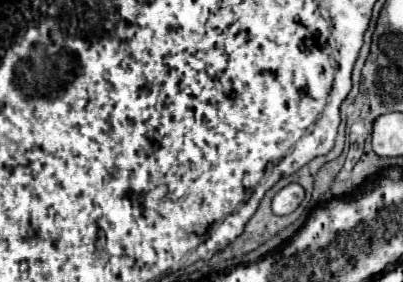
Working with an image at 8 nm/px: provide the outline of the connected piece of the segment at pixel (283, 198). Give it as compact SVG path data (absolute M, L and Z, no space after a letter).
M291 183L291 185L283 187L275 195L275 199L273 199L273 213L275 215L289 215L301 205L303 199L305 199L305 189L299 183Z

